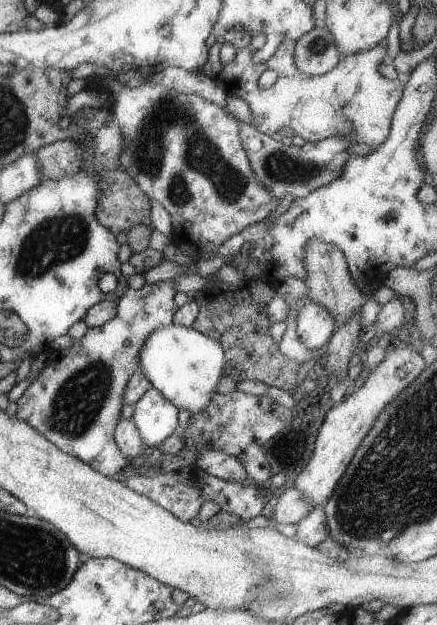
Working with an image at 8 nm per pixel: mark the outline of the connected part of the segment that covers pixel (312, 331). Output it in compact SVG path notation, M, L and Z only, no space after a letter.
M307 300L297 316L297 333L300 342L311 351L326 346L335 332L334 317L322 305Z

